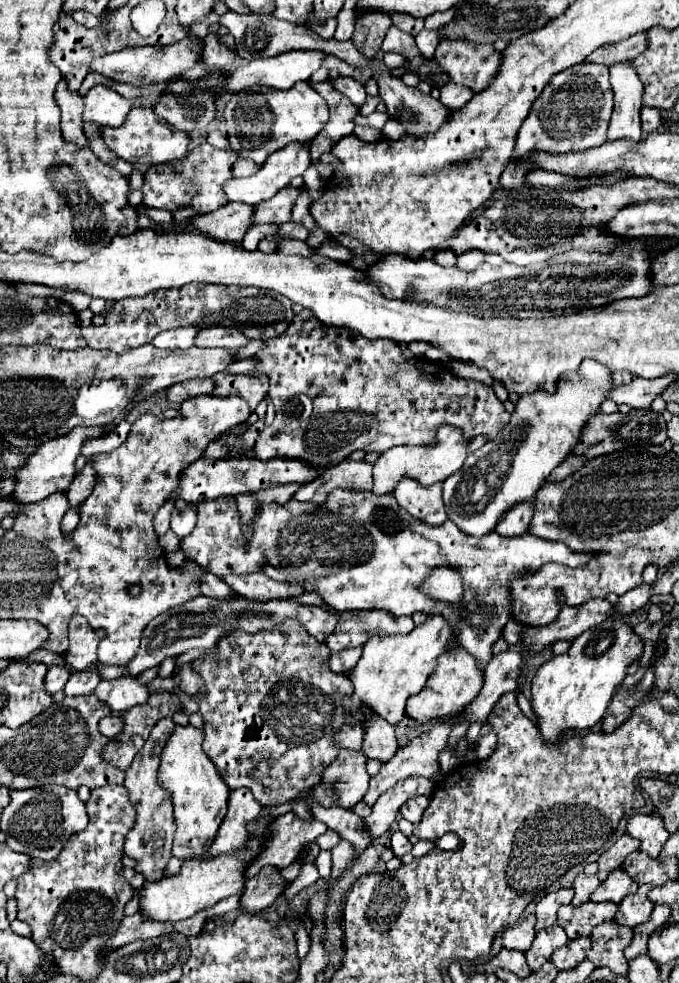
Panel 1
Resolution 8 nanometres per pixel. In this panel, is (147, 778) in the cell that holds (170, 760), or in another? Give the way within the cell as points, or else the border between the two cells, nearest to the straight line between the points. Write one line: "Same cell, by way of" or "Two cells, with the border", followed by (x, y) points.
Two cells, with the border (173, 854), (172, 845), (176, 824), (172, 800), (169, 792), (158, 783), (157, 776), (162, 749), (168, 742), (169, 736), (172, 735), (176, 724)

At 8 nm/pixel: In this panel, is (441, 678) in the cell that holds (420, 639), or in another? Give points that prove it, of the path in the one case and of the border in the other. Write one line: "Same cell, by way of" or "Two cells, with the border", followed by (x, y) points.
Two cells, with the border (406, 714), (408, 699), (412, 695), (418, 694), (425, 687), (429, 676), (438, 666), (438, 659), (441, 657), (441, 654), (444, 654), (448, 649)

